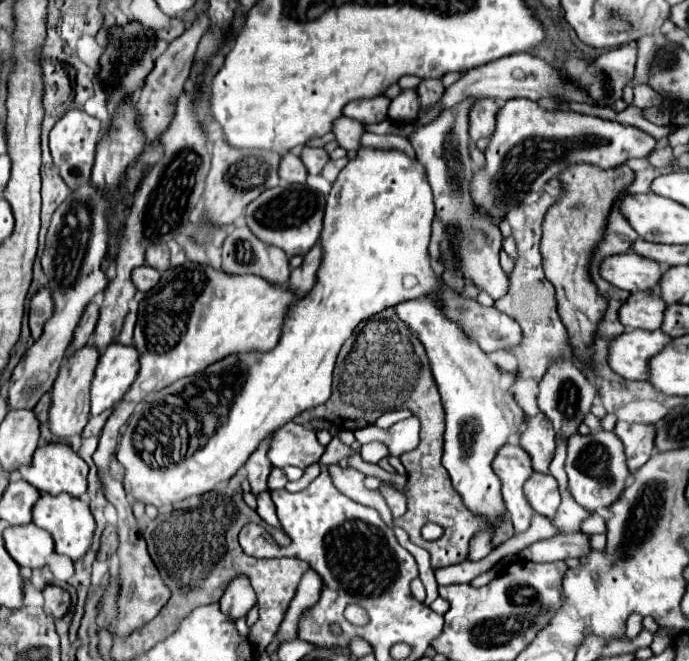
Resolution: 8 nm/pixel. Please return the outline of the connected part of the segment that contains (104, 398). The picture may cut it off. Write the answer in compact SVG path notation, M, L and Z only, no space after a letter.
M112 343L100 357L96 377L90 389L92 401L92 415L98 415L106 409L112 409L116 401L124 397L124 393L134 383L140 361L138 349L134 345Z

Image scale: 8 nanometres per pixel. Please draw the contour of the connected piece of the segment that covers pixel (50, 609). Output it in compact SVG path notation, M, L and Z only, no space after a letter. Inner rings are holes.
M48 585L44 591L44 611L52 617L52 619L62 619L68 609L70 609L70 595L68 591Z

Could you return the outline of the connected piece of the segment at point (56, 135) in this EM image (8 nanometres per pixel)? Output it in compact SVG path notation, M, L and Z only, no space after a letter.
M70 109L50 131L50 151L54 165L60 171L60 177L70 189L76 189L82 183L90 181L90 171L94 165L94 149L102 133L102 123L96 117L90 117L86 111Z

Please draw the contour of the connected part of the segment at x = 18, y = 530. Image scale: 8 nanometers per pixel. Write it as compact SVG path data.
M34 523L6 527L2 537L6 543L6 551L20 567L28 567L28 569L44 567L46 559L54 553L52 535L36 527Z

